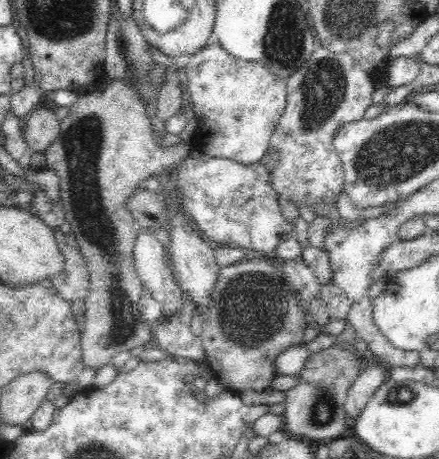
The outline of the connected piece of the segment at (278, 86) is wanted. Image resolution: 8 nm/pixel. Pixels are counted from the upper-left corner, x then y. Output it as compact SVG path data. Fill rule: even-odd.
M216 33L208 37L200 53L188 59L186 77L186 99L198 115L198 127L190 145L198 153L206 153L208 159L232 159L240 165L260 163L288 103L286 79L262 63L232 57L220 45Z

